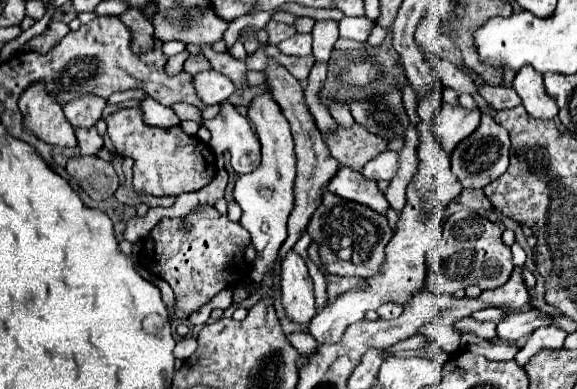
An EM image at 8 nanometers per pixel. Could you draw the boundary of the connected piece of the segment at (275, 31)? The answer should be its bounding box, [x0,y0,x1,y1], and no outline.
[265,22,295,44]

